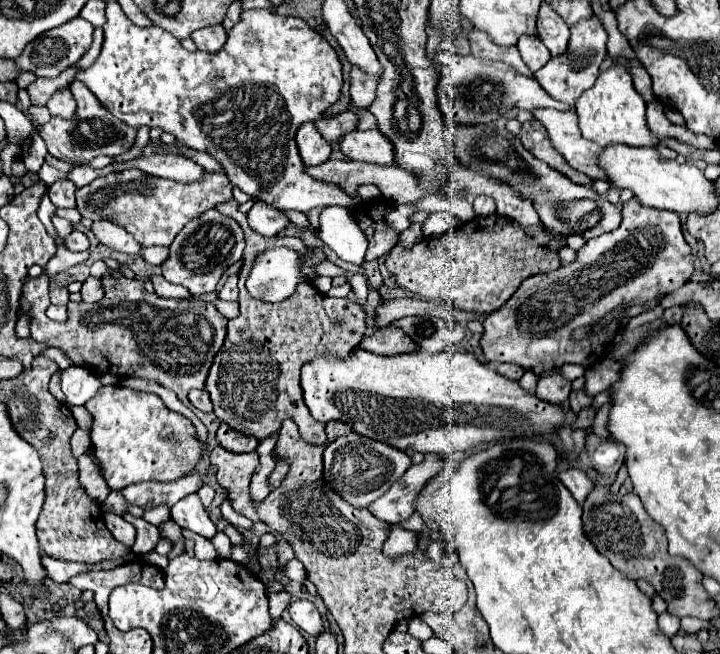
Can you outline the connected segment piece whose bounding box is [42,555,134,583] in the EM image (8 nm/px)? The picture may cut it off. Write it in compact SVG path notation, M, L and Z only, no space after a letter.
M42 555L42 567L46 571L46 575L56 581L56 583L66 583L70 577L78 575L78 573L88 573L88 571L104 571L104 569L114 569L126 561L132 561L134 555L126 555L126 557L118 557L112 561L102 561L98 565L90 565L90 563L74 563L74 561L62 561L62 559L54 559L50 555Z

